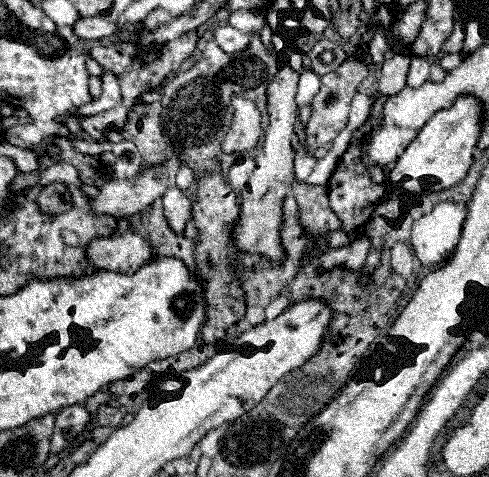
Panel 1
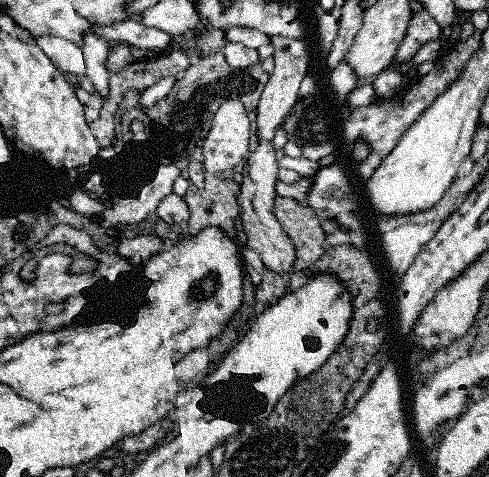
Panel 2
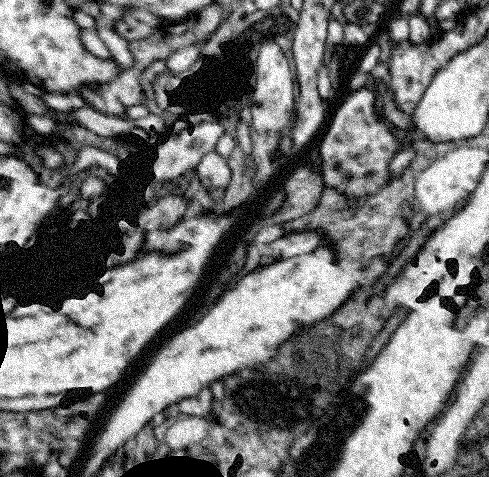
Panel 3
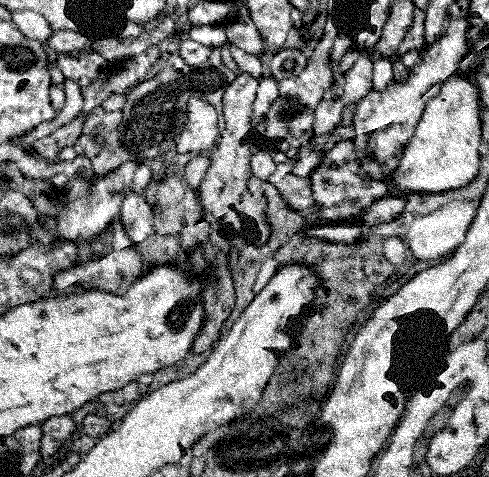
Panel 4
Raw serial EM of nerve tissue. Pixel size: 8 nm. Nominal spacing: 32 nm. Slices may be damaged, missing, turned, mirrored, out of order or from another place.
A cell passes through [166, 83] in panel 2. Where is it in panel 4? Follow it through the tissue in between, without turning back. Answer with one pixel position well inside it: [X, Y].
[116, 103]

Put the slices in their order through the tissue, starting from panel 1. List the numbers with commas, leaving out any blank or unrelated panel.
1, 4, 3, 2

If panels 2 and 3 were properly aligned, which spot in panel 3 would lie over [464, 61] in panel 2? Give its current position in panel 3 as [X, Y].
[483, 24]

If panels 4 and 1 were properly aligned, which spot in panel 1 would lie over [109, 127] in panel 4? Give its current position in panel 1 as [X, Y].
[151, 117]

